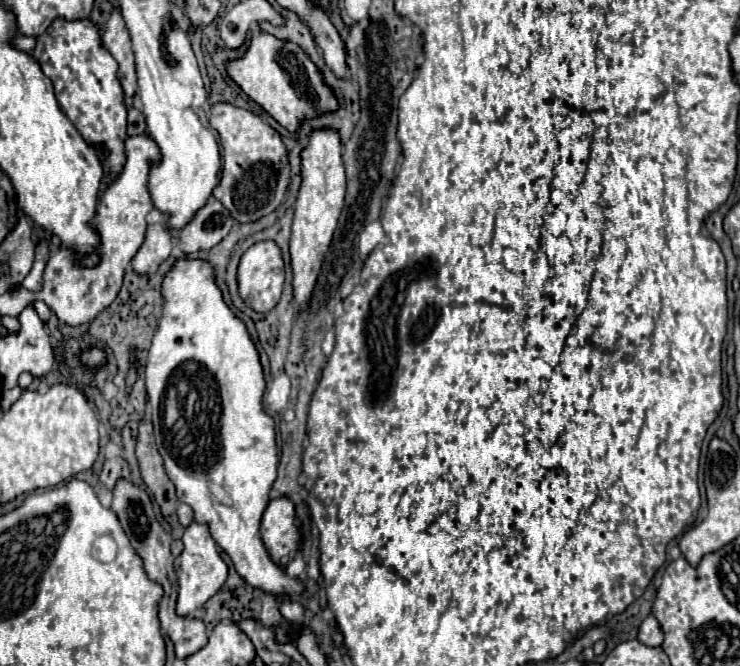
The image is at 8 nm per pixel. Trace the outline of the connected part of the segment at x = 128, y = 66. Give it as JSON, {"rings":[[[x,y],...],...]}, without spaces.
{"rings":[[[119,10],[111,12],[111,18],[107,22],[105,34],[103,34],[103,48],[109,50],[109,54],[119,62],[117,78],[125,92],[125,106],[131,108],[137,92],[137,76],[135,76],[135,54],[131,48],[131,38],[125,28],[125,22],[119,14]]]}

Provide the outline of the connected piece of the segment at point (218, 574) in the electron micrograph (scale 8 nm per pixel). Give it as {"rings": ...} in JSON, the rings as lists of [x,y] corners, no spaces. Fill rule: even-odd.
{"rings":[[[193,522],[183,534],[183,544],[185,544],[185,550],[175,558],[175,570],[177,570],[177,580],[179,580],[177,614],[189,616],[221,588],[221,584],[227,578],[227,566],[221,560],[217,544],[215,544],[209,528],[205,528],[205,524]]]}

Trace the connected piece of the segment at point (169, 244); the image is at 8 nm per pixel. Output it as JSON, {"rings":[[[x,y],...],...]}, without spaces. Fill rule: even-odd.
{"rings":[[[165,224],[147,226],[145,242],[131,260],[133,272],[141,276],[155,274],[157,268],[171,256],[171,250],[173,250],[173,238],[167,226]]]}

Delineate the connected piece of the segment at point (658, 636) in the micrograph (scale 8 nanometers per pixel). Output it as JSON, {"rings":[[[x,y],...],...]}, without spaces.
{"rings":[[[647,616],[639,626],[639,642],[645,646],[661,646],[663,644],[663,630],[655,616]]]}

